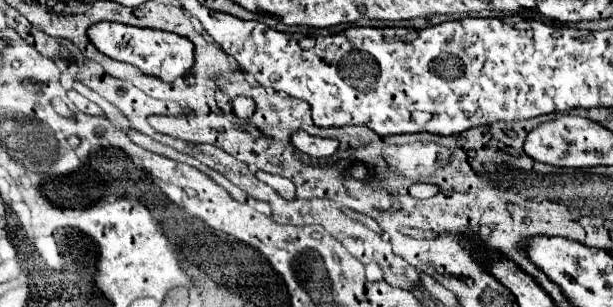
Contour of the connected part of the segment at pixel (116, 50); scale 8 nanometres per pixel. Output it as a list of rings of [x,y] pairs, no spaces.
[[[99,22],[87,30],[89,40],[95,44],[99,52],[105,56],[117,60],[117,62],[127,62],[137,66],[143,74],[155,76],[167,84],[173,84],[177,78],[183,78],[187,70],[193,66],[195,56],[193,56],[193,44],[189,44],[187,38],[173,34],[173,32],[163,32],[163,30],[151,30],[151,28],[137,28],[137,26],[125,26],[119,22]]]

